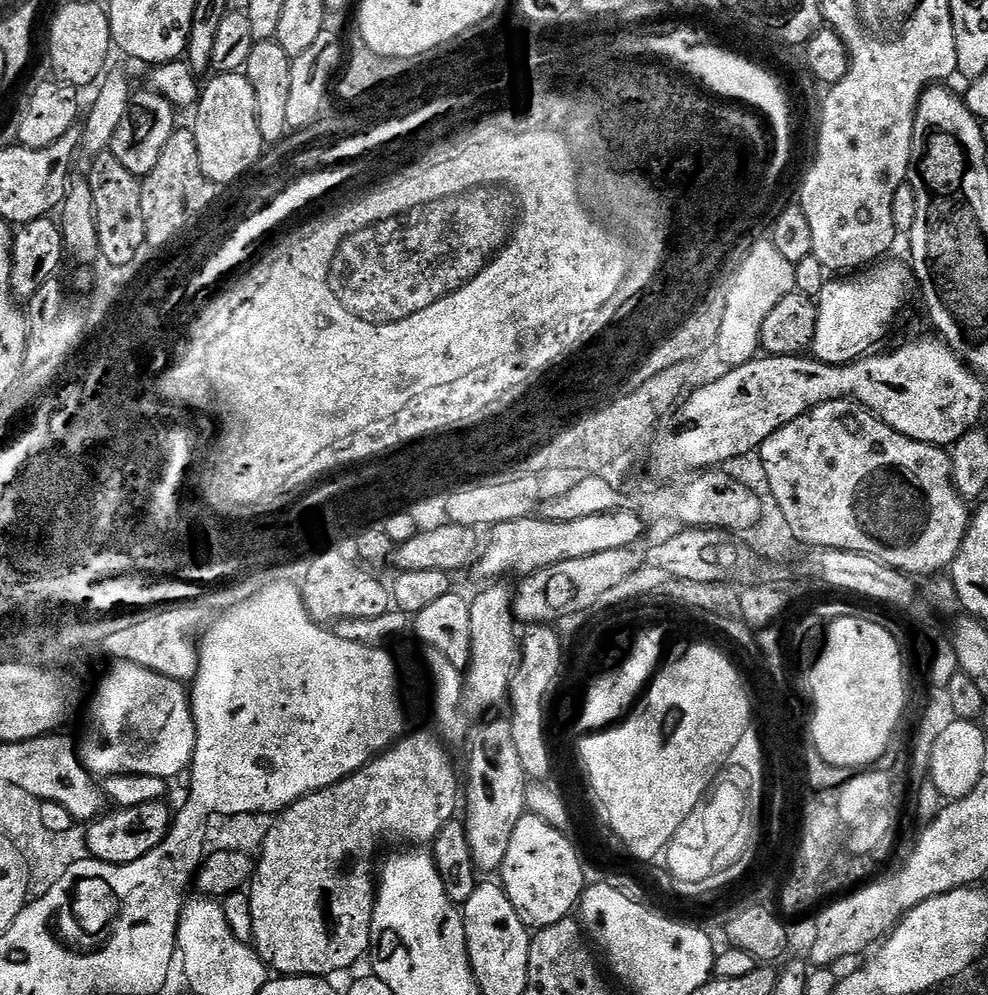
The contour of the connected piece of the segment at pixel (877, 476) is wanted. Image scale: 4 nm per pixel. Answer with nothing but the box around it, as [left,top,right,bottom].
[758,398,970,578]

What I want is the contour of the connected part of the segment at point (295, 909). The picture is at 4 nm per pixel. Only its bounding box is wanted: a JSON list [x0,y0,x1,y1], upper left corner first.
[250,731,462,978]

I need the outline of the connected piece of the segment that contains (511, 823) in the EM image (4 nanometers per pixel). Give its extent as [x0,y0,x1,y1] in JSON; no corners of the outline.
[463,718,526,873]

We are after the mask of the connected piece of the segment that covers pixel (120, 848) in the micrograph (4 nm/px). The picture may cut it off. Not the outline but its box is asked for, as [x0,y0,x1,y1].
[84,802,173,864]

